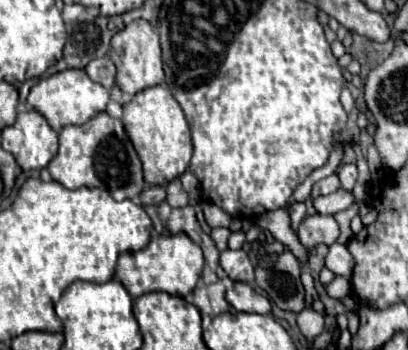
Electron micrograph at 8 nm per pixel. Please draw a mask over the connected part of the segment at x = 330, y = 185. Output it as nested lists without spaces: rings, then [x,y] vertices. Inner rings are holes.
[[[330,175],[330,177],[326,177],[326,179],[320,179],[320,181],[314,185],[314,189],[312,189],[312,197],[334,193],[338,187],[340,187],[338,175]]]

